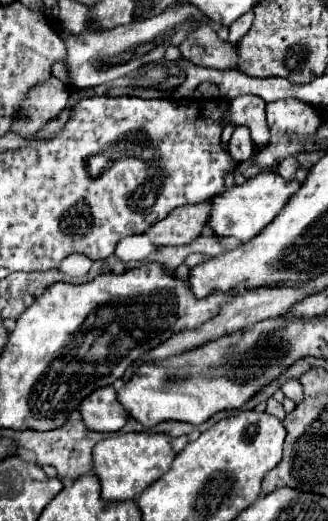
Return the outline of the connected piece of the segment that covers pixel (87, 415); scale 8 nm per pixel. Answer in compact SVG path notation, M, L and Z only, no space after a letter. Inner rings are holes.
M112 387L96 389L96 393L92 393L80 405L80 413L88 429L104 431L104 433L120 431L128 419L126 411L116 401L116 391Z

